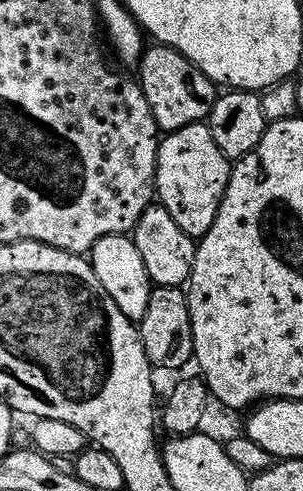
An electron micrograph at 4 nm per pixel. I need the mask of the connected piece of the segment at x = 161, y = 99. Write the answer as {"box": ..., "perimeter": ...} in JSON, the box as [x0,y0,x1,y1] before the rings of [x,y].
{"box":[135,43,219,131],"perimeter":[[[153,43],[142,52],[135,73],[143,95],[147,99],[147,107],[151,107],[151,115],[155,115],[158,130],[168,131],[204,122],[208,118],[215,99],[219,96],[218,86],[213,84],[191,59],[187,59],[170,45]]]}

